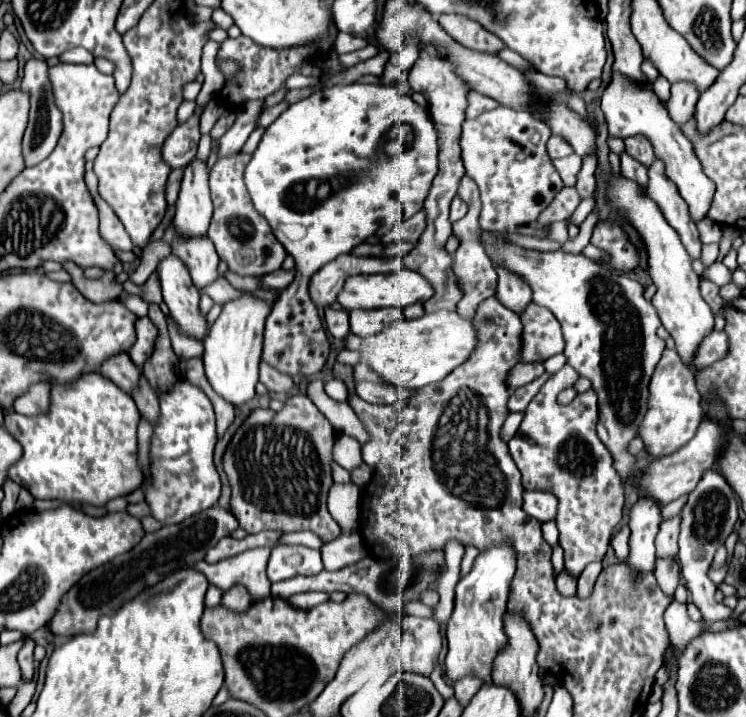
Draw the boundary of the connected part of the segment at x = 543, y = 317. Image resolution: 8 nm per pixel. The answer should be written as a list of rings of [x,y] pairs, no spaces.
[[[534,302],[522,314],[524,322],[524,354],[520,362],[544,362],[564,350],[564,336],[556,316]]]

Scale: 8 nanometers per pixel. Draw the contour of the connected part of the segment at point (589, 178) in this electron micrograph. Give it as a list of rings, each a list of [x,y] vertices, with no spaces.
[[[596,156],[584,158],[582,170],[578,172],[578,184],[576,184],[582,198],[590,198],[596,192],[596,166],[598,166]]]

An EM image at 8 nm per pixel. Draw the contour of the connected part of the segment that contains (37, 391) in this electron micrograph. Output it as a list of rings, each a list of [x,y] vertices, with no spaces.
[[[38,382],[28,390],[28,394],[20,396],[14,400],[14,412],[24,414],[24,416],[38,416],[38,414],[48,414],[48,394],[50,394],[50,384],[48,382]]]

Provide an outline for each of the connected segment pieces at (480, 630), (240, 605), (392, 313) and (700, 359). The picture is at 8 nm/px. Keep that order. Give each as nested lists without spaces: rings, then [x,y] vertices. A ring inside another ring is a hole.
[[[508,542],[492,544],[478,554],[470,572],[456,584],[454,612],[448,620],[448,654],[446,654],[446,676],[450,680],[460,680],[462,676],[474,672],[484,682],[490,682],[492,662],[498,650],[504,648],[506,636],[502,630],[502,616],[506,612],[510,582],[516,572],[516,552]]]
[[[232,586],[230,590],[224,592],[222,600],[220,600],[222,608],[228,608],[232,612],[244,612],[252,606],[252,598],[250,594],[244,590],[244,586]]]
[[[378,308],[378,310],[352,310],[350,312],[350,332],[366,338],[382,332],[386,326],[402,318],[398,308]]]
[[[712,332],[708,334],[702,344],[698,346],[696,354],[694,354],[694,360],[690,362],[694,368],[704,368],[704,366],[710,366],[712,362],[724,358],[724,354],[728,352],[728,336],[724,332]]]

